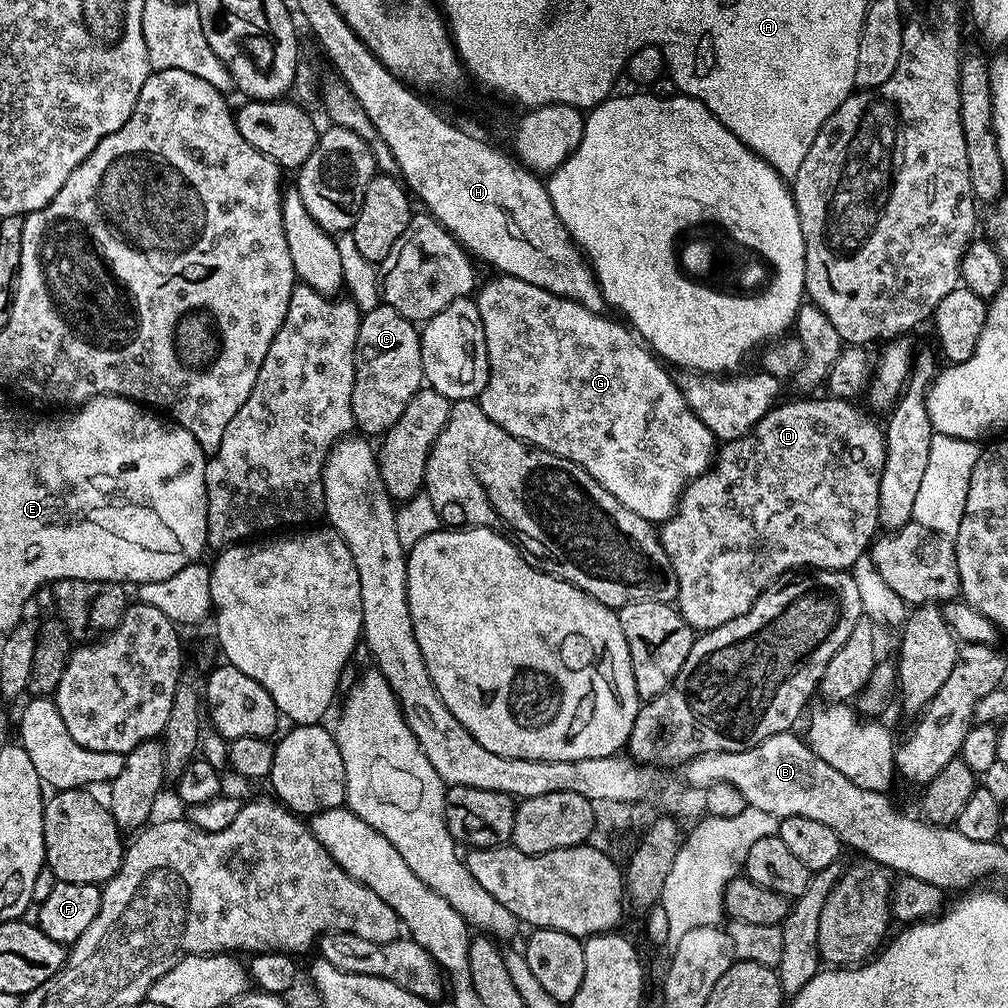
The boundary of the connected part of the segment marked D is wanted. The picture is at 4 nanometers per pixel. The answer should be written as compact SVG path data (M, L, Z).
M823 398L824 400L788 400L777 403L776 407L772 408L767 414L759 420L745 436L742 438L734 438L733 440L725 440L719 445L718 451L715 453L714 459L707 472L703 472L698 478L694 478L687 486L684 487L684 492L680 495L680 499L676 501L676 511L672 513L669 520L663 521L659 525L658 535L662 544L662 550L666 550L666 554L670 558L670 562L674 566L674 574L678 578L678 594L674 601L675 607L678 609L680 616L692 629L697 633L708 632L711 628L722 626L726 622L730 622L734 618L738 618L742 614L746 614L746 610L750 610L750 606L754 606L754 602L760 596L760 593L766 588L771 588L773 584L777 583L781 578L787 577L789 574L795 573L797 570L823 570L825 572L842 572L851 570L855 566L858 558L862 558L864 553L871 549L874 541L878 536L878 529L880 528L880 519L878 518L878 482L882 474L882 466L886 458L886 450L884 449L884 429L878 423L875 424L871 420L873 417L869 415L863 407L855 408L857 405L850 400L833 400L831 398Z

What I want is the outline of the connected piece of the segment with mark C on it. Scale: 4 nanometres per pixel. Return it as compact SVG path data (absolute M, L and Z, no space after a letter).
M383 302L377 304L377 308L365 311L360 318L352 395L355 427L361 428L359 431L368 438L383 437L390 426L398 422L402 410L406 410L406 402L410 402L410 398L414 398L414 394L425 383L417 325L398 314L394 306Z

